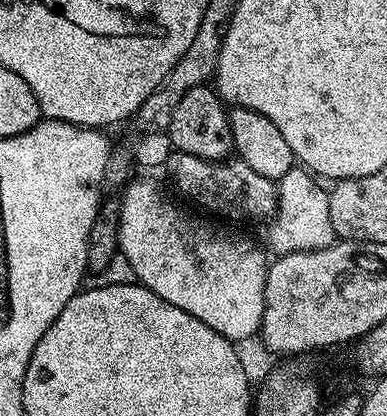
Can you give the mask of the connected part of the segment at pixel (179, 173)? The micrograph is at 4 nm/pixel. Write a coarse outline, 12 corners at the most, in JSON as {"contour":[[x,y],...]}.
{"contour":[[170,157],[176,186],[231,216],[272,213],[276,181],[243,160]]}

